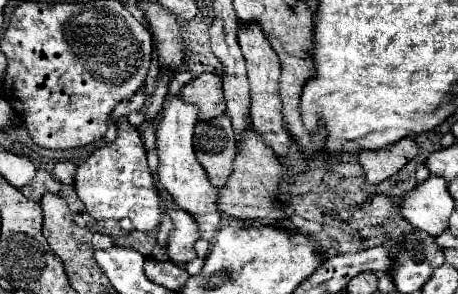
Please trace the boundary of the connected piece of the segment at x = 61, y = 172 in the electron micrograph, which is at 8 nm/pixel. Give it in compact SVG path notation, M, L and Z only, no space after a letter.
M57 163L53 169L53 177L61 183L71 183L73 185L73 177L77 173L77 165L73 163Z

